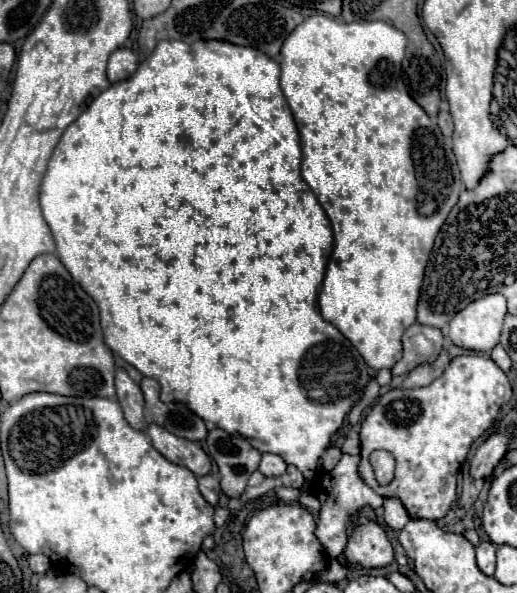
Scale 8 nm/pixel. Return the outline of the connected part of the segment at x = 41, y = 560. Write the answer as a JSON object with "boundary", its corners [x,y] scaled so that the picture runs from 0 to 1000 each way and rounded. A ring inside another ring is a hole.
{"boundary":[[[62,934],[54,938],[54,951],[58,951],[58,961],[70,965],[70,968],[85,968],[97,961],[97,941],[85,938],[85,934]]]}

